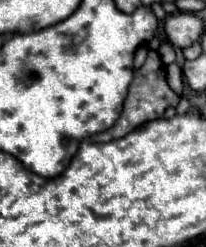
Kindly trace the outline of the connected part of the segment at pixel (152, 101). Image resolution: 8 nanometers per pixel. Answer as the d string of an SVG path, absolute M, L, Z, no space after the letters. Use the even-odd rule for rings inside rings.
M148 50L146 62L142 64L142 68L138 68L134 72L134 80L130 84L130 92L128 92L128 98L126 98L126 104L124 104L124 110L122 110L118 122L112 128L108 128L106 132L94 134L90 140L92 142L110 142L110 140L116 140L116 138L124 138L132 130L136 130L136 128L152 122L152 120L162 118L164 110L168 106L178 106L178 102L180 102L180 96L168 86L166 74L164 74L164 64L162 64L158 52L156 50Z

